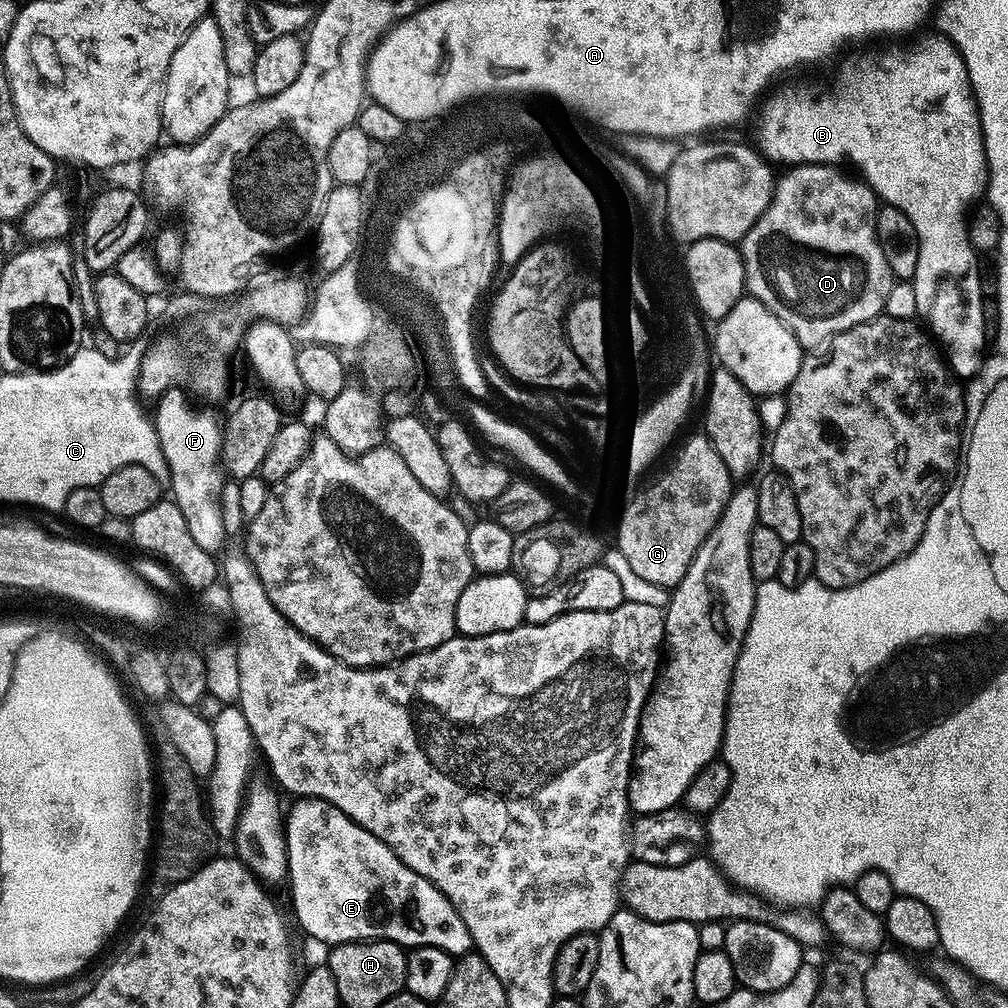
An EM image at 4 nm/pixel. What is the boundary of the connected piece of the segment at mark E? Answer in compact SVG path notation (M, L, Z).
M300 798L295 803L296 805L289 812L287 809L286 812L288 850L286 880L288 884L292 883L292 908L296 911L296 918L306 935L321 940L322 943L328 944L327 946L345 944L355 940L389 940L408 950L421 948L422 946L434 946L438 950L446 950L454 958L469 955L473 951L474 945L470 938L470 930L466 930L466 922L462 922L458 910L454 910L454 906L430 881L422 878L422 874L414 874L414 870L410 870L410 866L406 866L406 862L402 862L402 858L398 858L398 854L394 854L394 850L390 846L386 846L386 842L382 842L377 836L370 834L370 830L358 826L358 822L354 822L346 814L342 814L342 810L338 810L338 806L334 806L330 802L315 798Z

